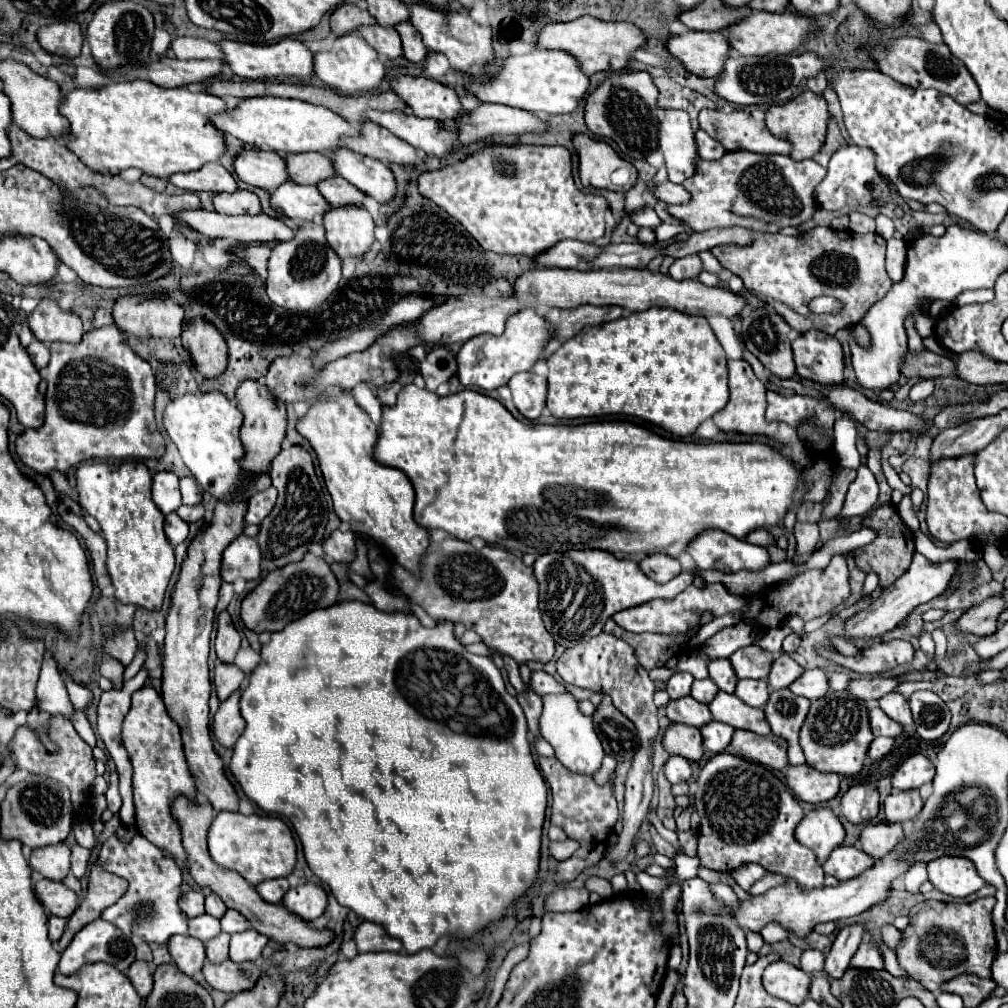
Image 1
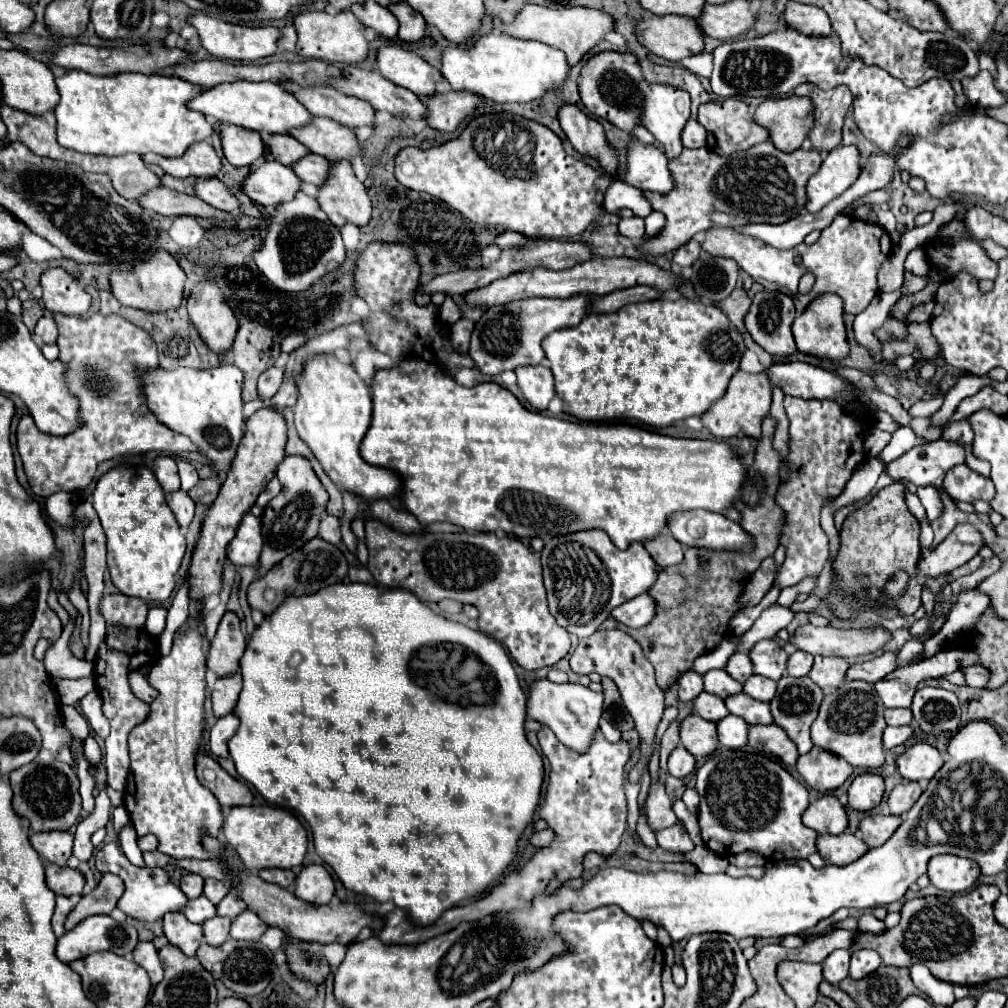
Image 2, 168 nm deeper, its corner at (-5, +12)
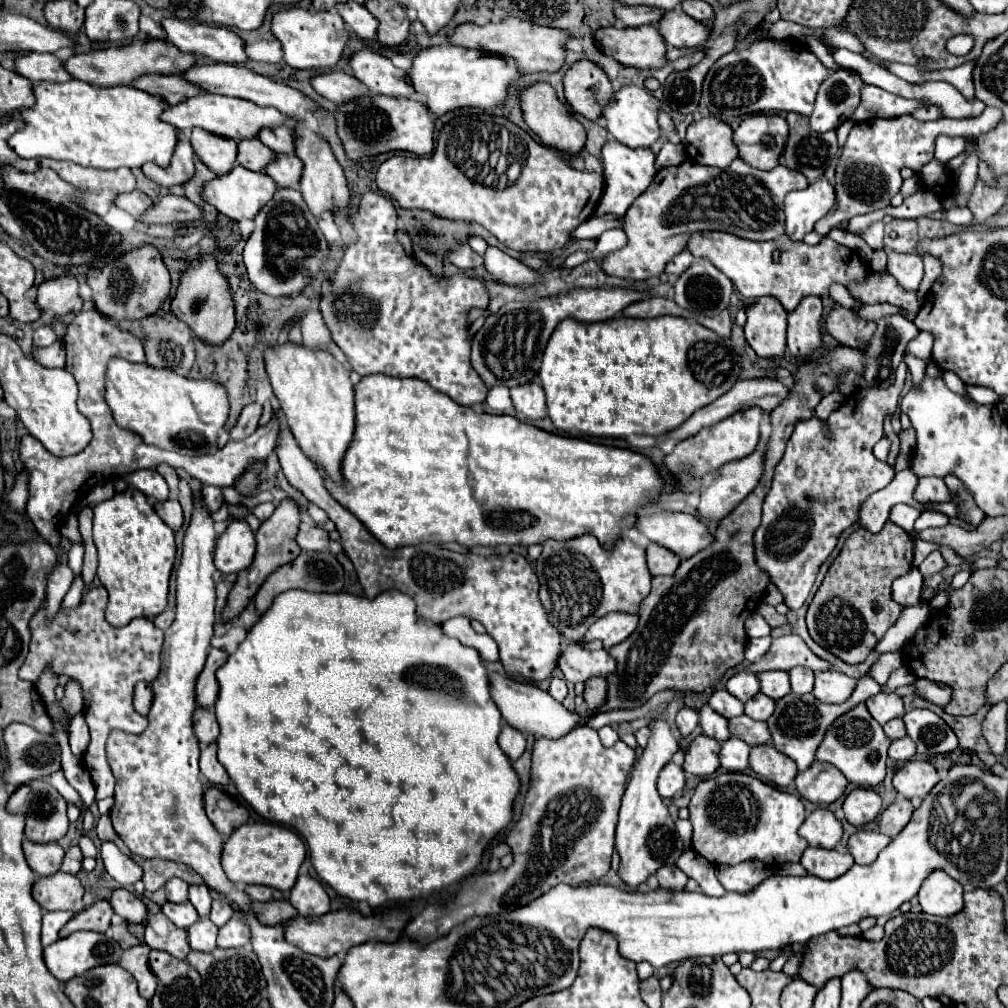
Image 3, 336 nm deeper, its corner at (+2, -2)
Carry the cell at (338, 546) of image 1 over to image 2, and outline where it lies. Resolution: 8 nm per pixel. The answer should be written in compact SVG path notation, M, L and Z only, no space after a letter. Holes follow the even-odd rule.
M324 515L320 523L320 537L328 543L340 543L340 519L334 515Z

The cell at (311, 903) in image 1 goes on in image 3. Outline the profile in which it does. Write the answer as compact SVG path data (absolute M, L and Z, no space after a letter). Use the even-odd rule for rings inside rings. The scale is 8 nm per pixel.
M299 875L295 887L289 891L289 901L303 917L325 915L329 911L329 895L311 875Z

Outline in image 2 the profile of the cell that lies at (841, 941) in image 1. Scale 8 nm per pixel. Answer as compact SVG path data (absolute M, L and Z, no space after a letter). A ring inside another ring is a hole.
M836 949L832 951L824 961L824 979L832 985L840 983L844 977L848 977L848 965L850 965L850 951L848 949Z

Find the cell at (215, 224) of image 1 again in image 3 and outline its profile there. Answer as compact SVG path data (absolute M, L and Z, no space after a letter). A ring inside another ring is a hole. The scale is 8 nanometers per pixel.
M131 191L131 193L117 195L117 199L113 201L113 205L117 205L119 209L123 209L123 211L127 211L133 217L139 219L153 205L153 201L145 193L141 193L141 191Z

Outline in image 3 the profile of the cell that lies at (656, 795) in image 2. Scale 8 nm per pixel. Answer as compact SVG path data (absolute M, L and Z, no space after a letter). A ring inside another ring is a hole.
M655 715L647 721L647 727L651 729L651 737L647 747L643 749L643 755L637 759L631 781L627 785L627 791L623 795L623 805L619 811L619 825L617 825L617 837L615 837L615 851L619 853L621 865L619 865L619 877L629 887L629 891L637 891L639 885L647 881L649 875L653 875L663 865L673 865L687 849L685 841L677 835L675 823L667 811L667 805L657 793L657 775L659 771L671 761L671 757L677 753L679 745L675 735L669 729L669 723L665 715Z

